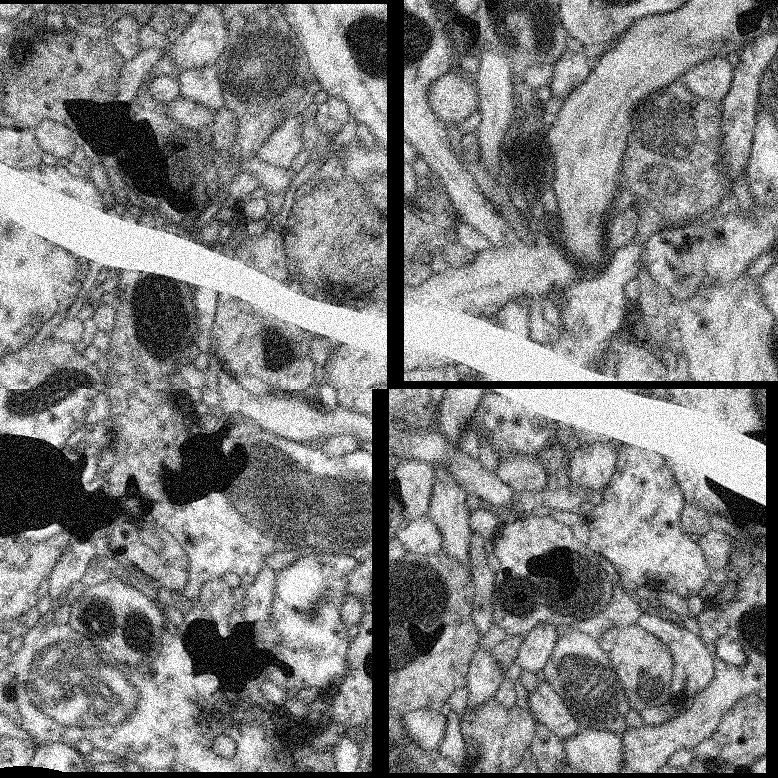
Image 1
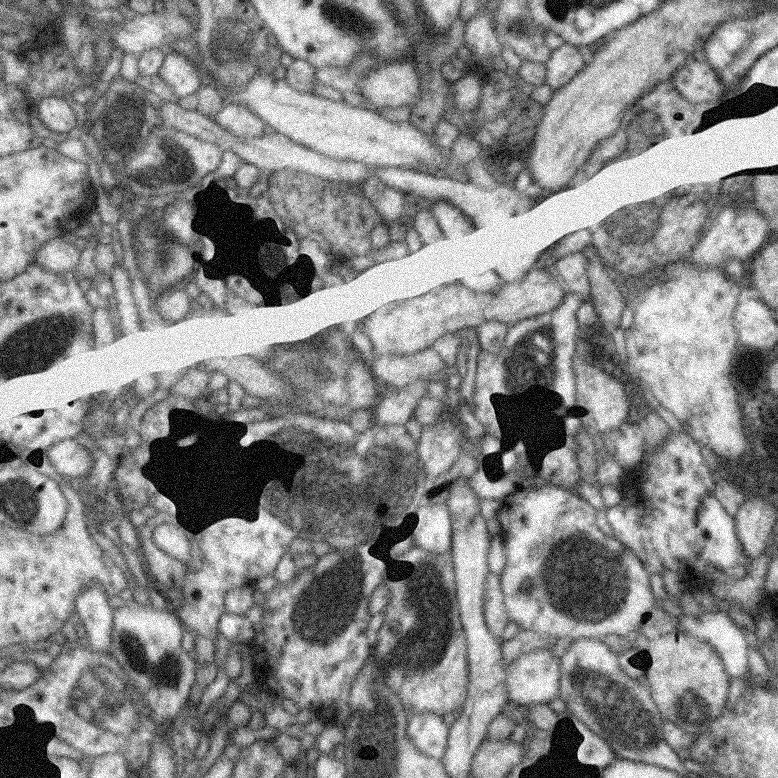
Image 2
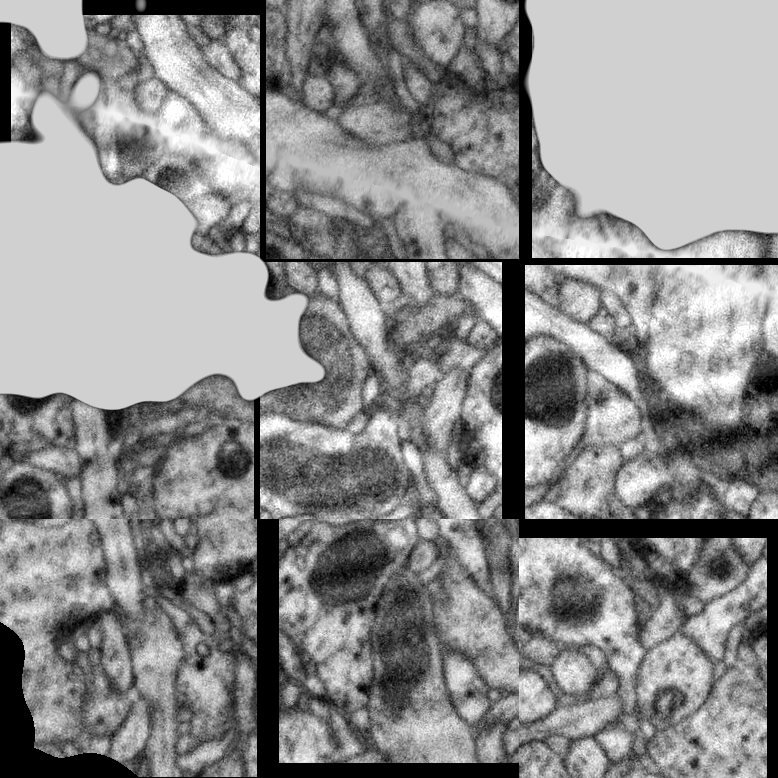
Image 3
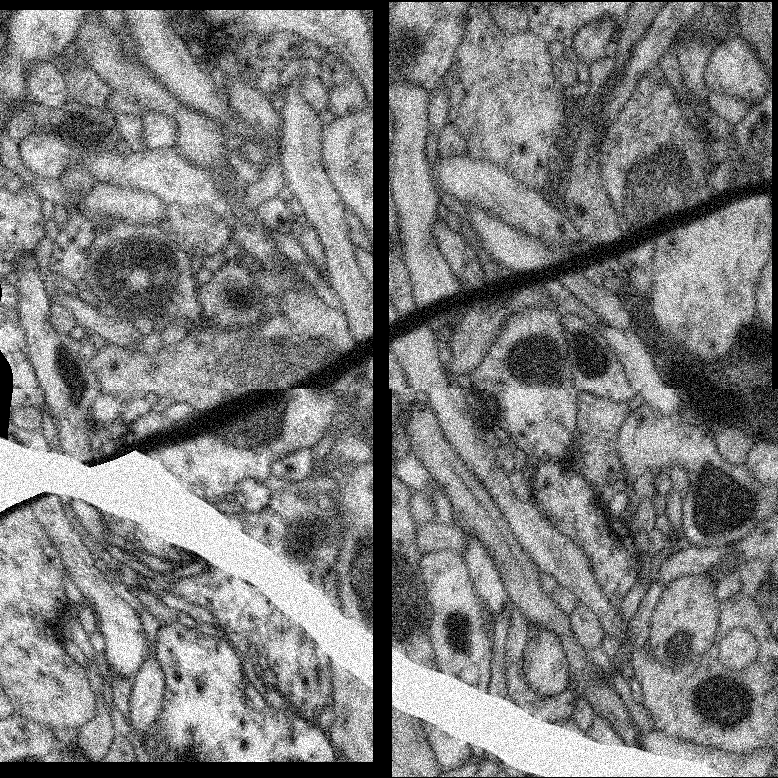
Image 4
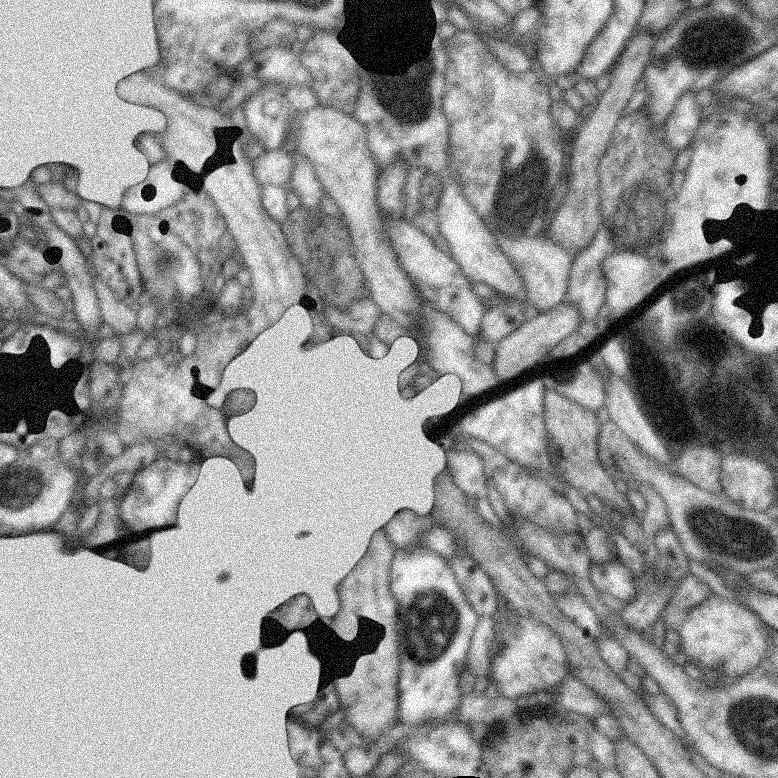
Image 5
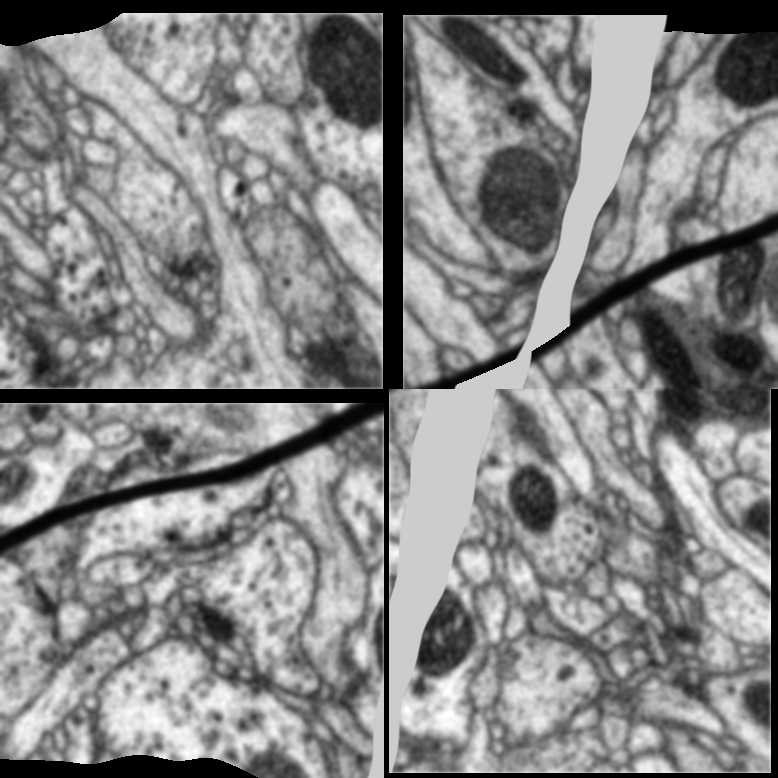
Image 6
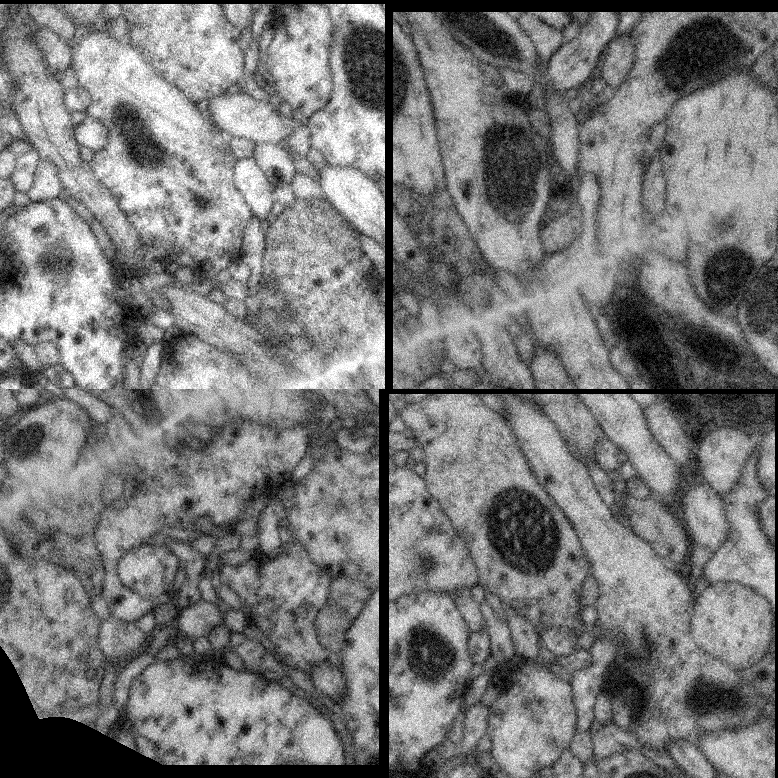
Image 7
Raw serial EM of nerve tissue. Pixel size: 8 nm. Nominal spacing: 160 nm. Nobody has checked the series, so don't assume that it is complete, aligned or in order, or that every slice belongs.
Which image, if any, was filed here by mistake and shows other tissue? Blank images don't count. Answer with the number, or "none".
none

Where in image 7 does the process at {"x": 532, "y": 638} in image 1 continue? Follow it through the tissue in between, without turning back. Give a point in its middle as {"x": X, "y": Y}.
{"x": 530, "y": 723}

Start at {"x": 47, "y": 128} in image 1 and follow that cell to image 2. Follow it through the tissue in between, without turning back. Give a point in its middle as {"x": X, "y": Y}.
{"x": 58, "y": 115}

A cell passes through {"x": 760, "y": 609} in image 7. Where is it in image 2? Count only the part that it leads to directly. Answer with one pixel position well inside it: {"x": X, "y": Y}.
{"x": 685, "y": 676}

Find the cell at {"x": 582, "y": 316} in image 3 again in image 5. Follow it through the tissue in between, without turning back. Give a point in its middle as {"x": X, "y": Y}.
{"x": 586, "y": 287}

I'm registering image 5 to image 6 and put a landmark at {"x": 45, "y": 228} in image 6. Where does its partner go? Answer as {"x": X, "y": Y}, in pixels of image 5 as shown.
{"x": 79, "y": 243}

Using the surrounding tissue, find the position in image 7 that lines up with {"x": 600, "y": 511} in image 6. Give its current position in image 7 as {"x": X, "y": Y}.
{"x": 596, "y": 536}

